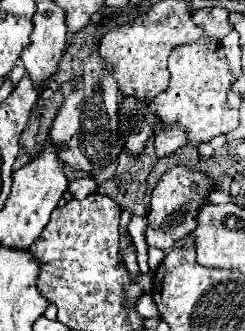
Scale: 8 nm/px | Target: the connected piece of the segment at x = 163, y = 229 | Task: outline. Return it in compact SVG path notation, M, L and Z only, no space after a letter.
M189 167L167 169L161 175L161 179L151 195L151 205L149 205L149 213L147 213L149 225L145 229L147 245L157 247L157 249L171 249L171 247L175 247L175 243L179 239L187 237L195 229L199 205L205 203L211 189L213 189L213 183L201 171L191 171Z

